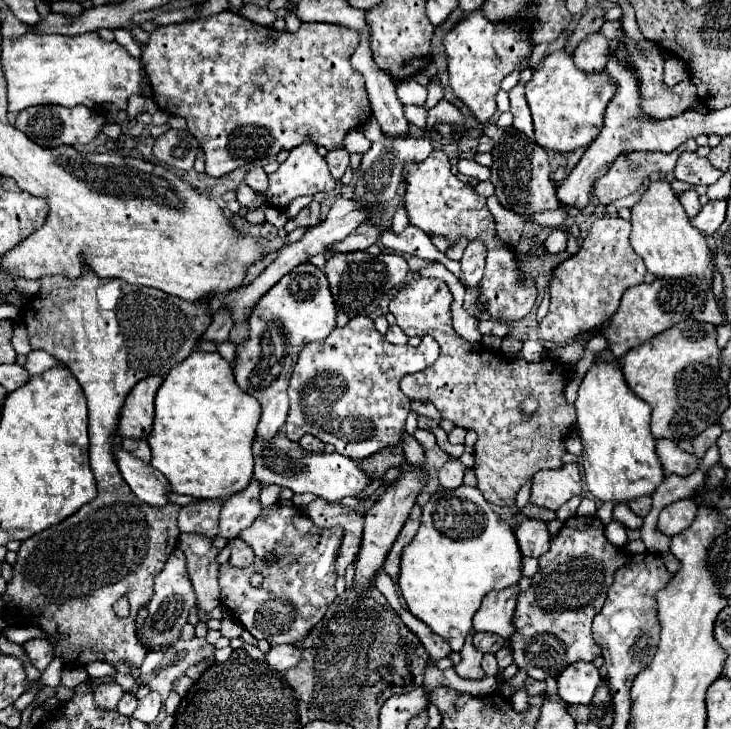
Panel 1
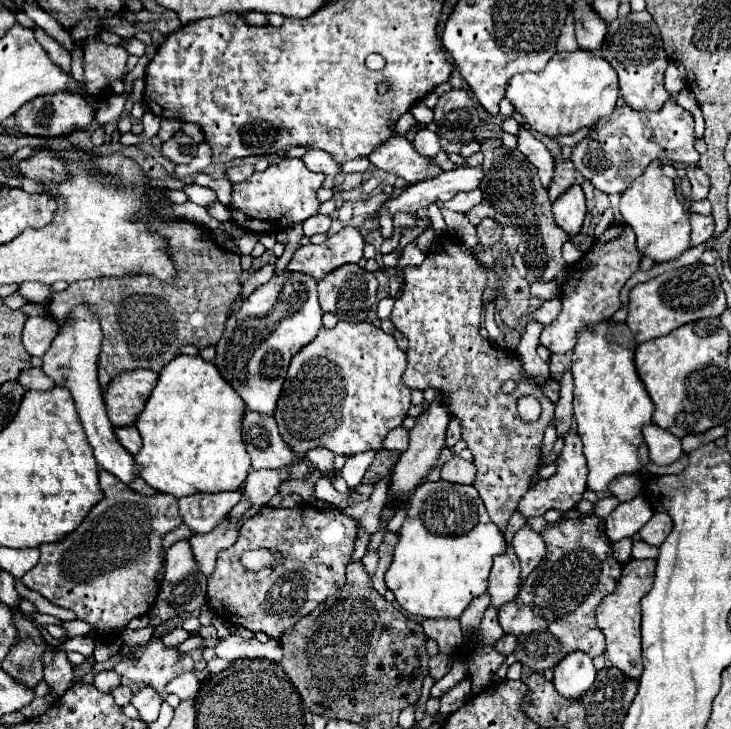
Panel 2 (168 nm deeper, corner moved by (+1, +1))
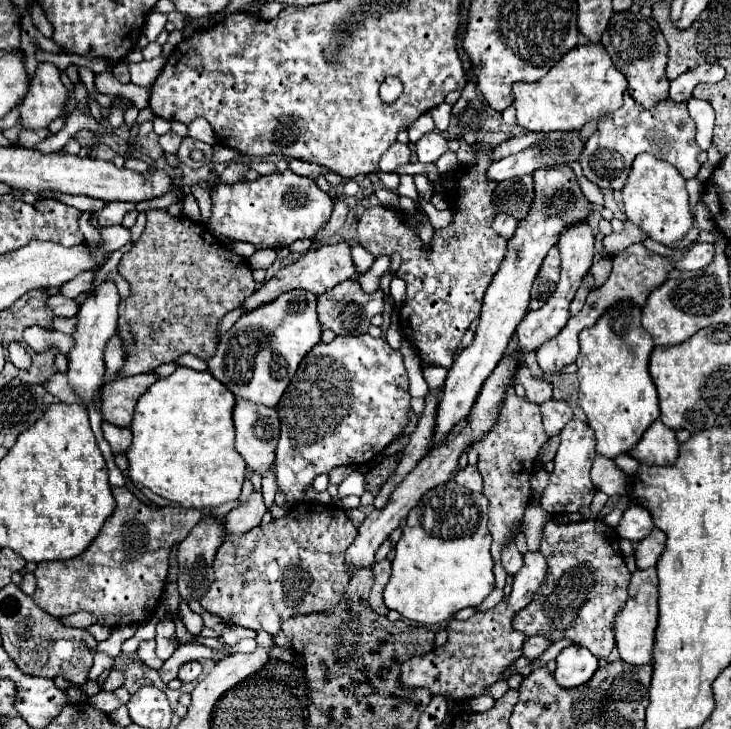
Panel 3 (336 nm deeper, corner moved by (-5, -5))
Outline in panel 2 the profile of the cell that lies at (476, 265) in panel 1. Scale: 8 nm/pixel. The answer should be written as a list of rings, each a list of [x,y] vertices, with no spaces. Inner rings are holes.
[[[487,217],[477,225],[477,239],[479,239],[479,247],[491,247],[501,239],[501,227]]]

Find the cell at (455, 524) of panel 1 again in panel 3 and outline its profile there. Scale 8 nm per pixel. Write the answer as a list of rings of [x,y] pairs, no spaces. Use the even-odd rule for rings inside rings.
[[[447,481],[427,491],[421,501],[409,511],[401,539],[395,543],[395,557],[391,561],[393,573],[383,591],[383,601],[391,611],[401,613],[417,623],[441,623],[451,619],[465,607],[477,607],[493,591],[493,559],[489,553],[491,535],[487,529],[487,497],[483,493],[467,491],[455,481]]]

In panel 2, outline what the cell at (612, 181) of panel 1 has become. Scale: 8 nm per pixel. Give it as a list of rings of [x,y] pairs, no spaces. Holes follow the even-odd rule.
[[[619,97],[611,117],[601,119],[593,125],[591,135],[585,137],[571,155],[577,171],[589,179],[599,191],[613,195],[623,193],[653,160],[669,159],[682,164],[697,164],[700,154],[695,151],[693,135],[693,115],[677,105],[671,97],[661,111],[657,113],[639,113],[633,111]]]

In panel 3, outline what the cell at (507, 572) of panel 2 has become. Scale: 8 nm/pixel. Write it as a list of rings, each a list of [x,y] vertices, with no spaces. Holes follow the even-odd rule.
[[[509,539],[509,543],[503,545],[501,551],[501,563],[509,575],[515,575],[523,567],[523,555],[515,547],[515,539]]]

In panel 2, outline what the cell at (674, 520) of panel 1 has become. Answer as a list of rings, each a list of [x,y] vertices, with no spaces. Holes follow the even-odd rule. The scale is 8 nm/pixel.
[[[655,511],[653,517],[651,517],[651,519],[643,525],[643,529],[639,531],[639,537],[641,537],[643,541],[647,541],[649,545],[659,547],[659,545],[665,541],[665,537],[671,533],[671,529],[673,529],[673,519],[671,519],[667,513]]]

